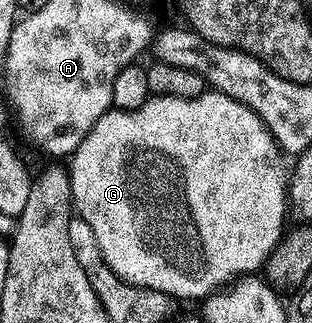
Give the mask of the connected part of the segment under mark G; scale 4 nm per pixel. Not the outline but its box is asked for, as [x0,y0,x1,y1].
[68,90,288,301]

